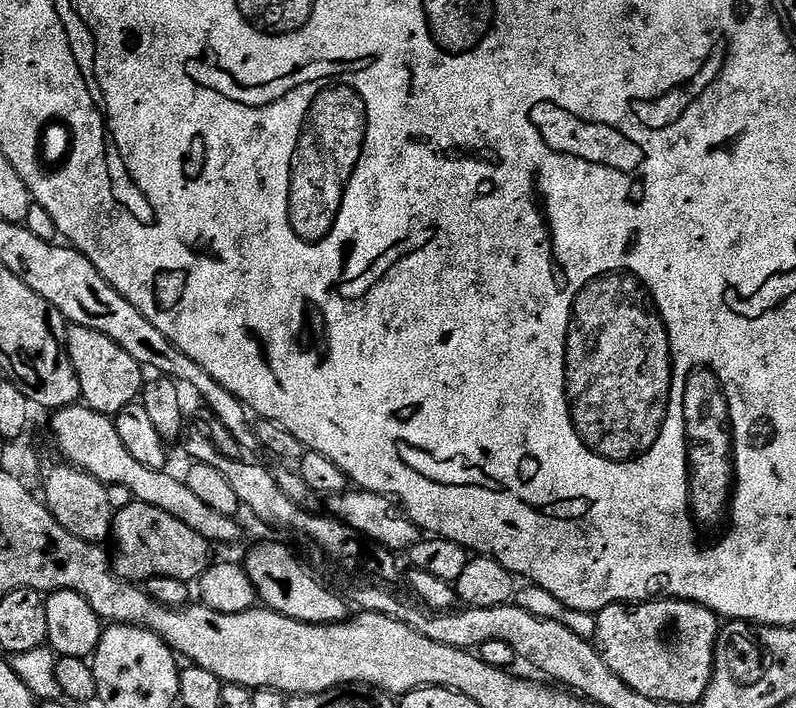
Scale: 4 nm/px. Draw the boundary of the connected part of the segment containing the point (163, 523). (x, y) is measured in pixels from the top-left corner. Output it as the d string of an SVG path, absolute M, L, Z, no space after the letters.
M129 502L119 509L112 524L112 536L116 540L114 567L129 582L147 582L155 576L196 582L214 563L213 545L198 530L192 530L186 522L174 518L174 514L166 514L166 510L149 504Z

